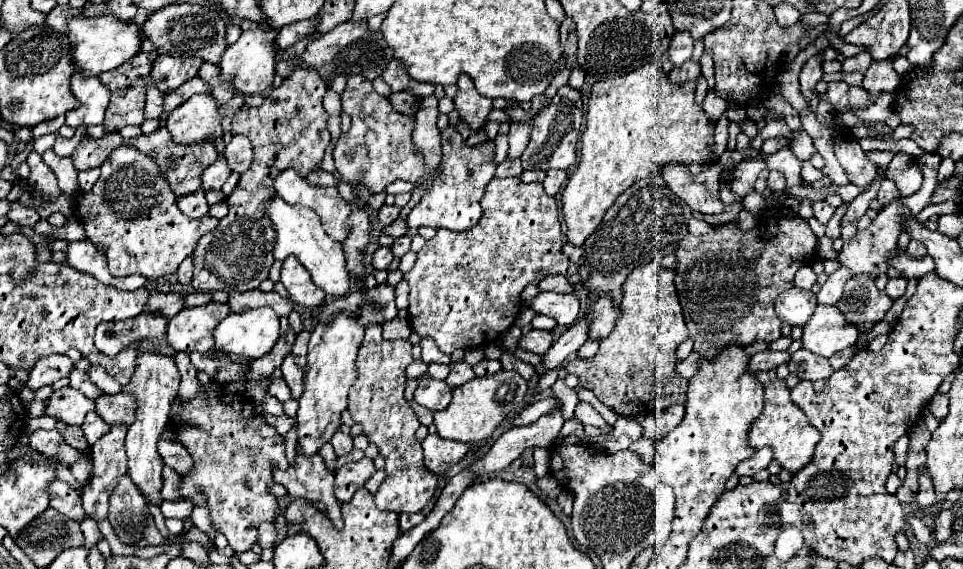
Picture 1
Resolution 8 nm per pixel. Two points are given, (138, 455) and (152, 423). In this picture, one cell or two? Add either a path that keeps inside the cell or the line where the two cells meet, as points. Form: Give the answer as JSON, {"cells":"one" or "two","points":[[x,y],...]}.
{"cells":"one","points":[[144,440]]}

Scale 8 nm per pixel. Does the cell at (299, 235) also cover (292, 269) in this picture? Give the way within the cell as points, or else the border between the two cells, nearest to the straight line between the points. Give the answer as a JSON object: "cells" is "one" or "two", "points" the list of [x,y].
{"cells":"two","points":[[283,261],[289,255],[296,255],[301,265],[310,273],[313,283],[325,291],[326,294]]}

